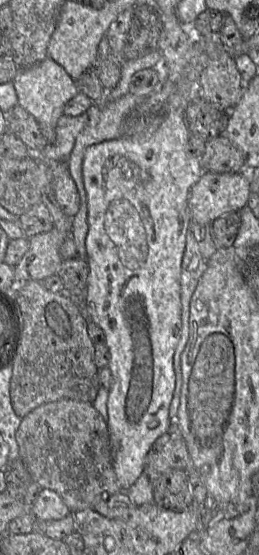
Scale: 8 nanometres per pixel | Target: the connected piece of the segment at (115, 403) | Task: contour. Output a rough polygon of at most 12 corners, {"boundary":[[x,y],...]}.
{"boundary":[[182,107],[89,146],[89,321],[121,491],[171,426]]}

